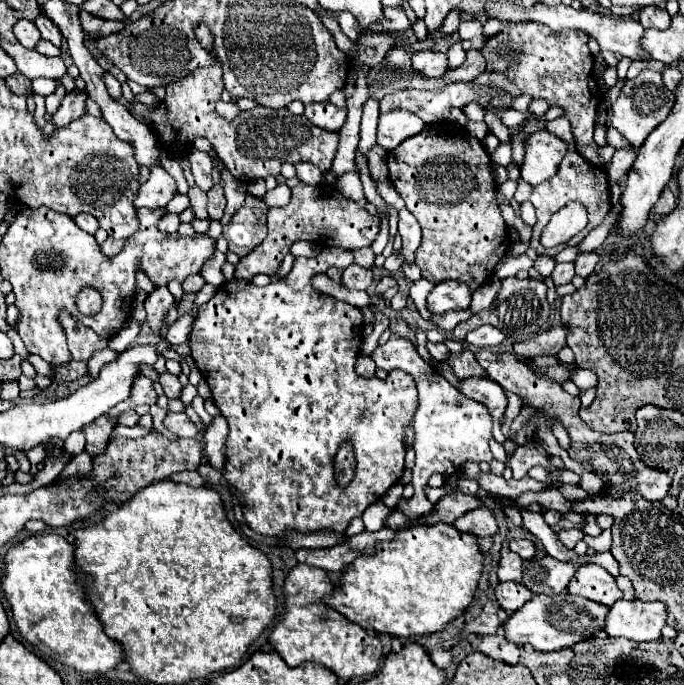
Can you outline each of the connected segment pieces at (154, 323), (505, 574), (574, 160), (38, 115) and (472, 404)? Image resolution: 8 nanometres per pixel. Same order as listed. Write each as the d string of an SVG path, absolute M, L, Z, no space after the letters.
M157 287L157 289L147 297L147 301L145 301L147 325L153 329L155 337L157 337L159 341L163 341L167 347L171 347L171 345L169 345L169 341L161 335L161 329L163 329L163 321L165 321L167 313L169 313L171 307L175 307L175 305L177 305L177 303L175 303L175 297L169 293L167 287Z
M503 547L501 549L501 561L499 561L499 571L497 571L497 575L499 575L499 579L501 581L515 581L515 583L519 583L521 581L521 577L523 577L523 559L517 555L517 553L513 553L509 547Z
M559 117L559 119L555 119L555 121L549 121L549 123L547 123L547 131L551 131L551 133L555 133L557 137L561 137L563 141L567 141L567 143L569 143L569 153L563 157L563 161L561 161L559 171L555 173L555 177L543 181L543 185L537 185L537 187L533 189L533 193L531 193L531 199L529 199L529 201L535 205L535 209L537 209L537 223L535 223L535 227L533 227L533 237L531 237L529 247L533 247L533 249L535 249L537 253L541 253L541 255L553 255L553 249L545 249L545 247L539 243L539 237L541 237L543 227L549 223L551 215L557 213L565 203L569 203L569 201L579 201L579 203L585 205L585 209L587 209L587 213L589 213L589 223L587 223L587 227L585 227L581 233L577 233L577 235L569 241L569 245L577 245L591 229L595 229L597 225L601 225L603 217L605 217L605 215L609 213L609 209L611 209L611 205L609 205L607 173L605 173L601 167L591 165L589 161L585 161L585 159L575 151L575 143L573 143L573 135L571 135L571 129L569 129L569 121L567 121L565 117Z
M34 93L33 99L35 101L35 110L33 112L34 117L35 117L35 122L36 122L37 127L42 129L46 123L45 118L44 118L46 114L45 96Z
M391 335L391 339L385 345L379 345L373 351L371 359L377 363L379 369L385 369L385 371L401 369L405 373L411 373L417 383L419 403L413 415L413 429L415 429L413 449L417 453L417 459L415 459L413 481L411 481L415 493L409 499L401 497L395 509L403 509L403 513L407 513L407 517L411 519L423 517L423 513L429 513L433 509L433 503L425 495L427 481L433 473L443 473L443 477L451 477L467 461L473 461L473 463L493 461L493 455L489 451L489 439L493 437L491 415L487 413L485 405L479 405L477 401L463 397L437 369L433 369L427 361L423 361L413 341L409 339Z

